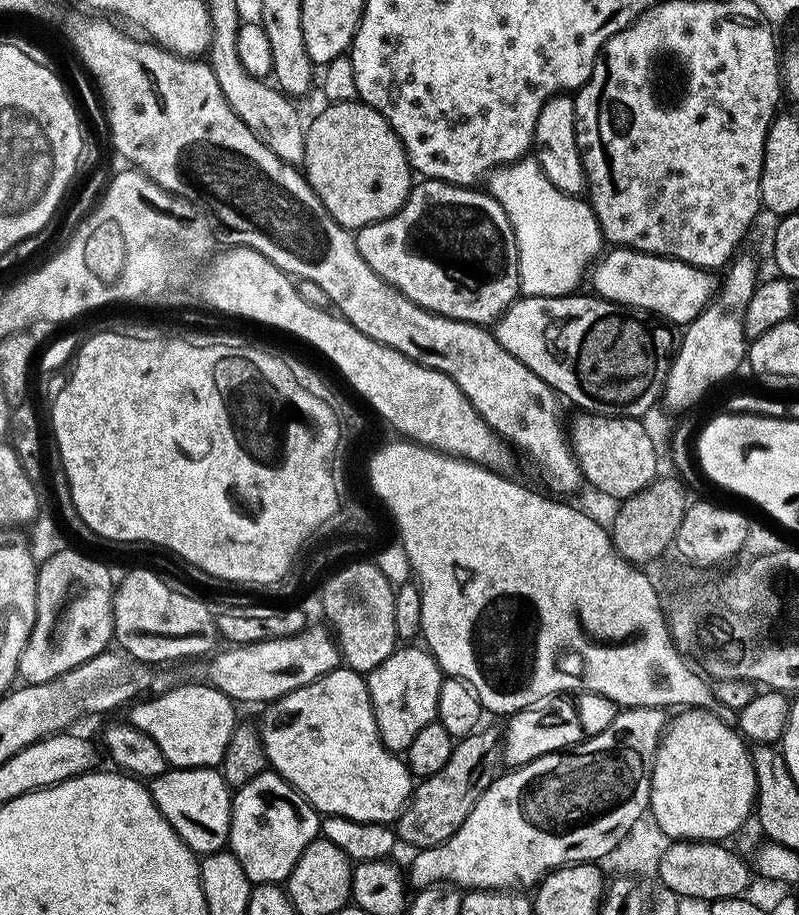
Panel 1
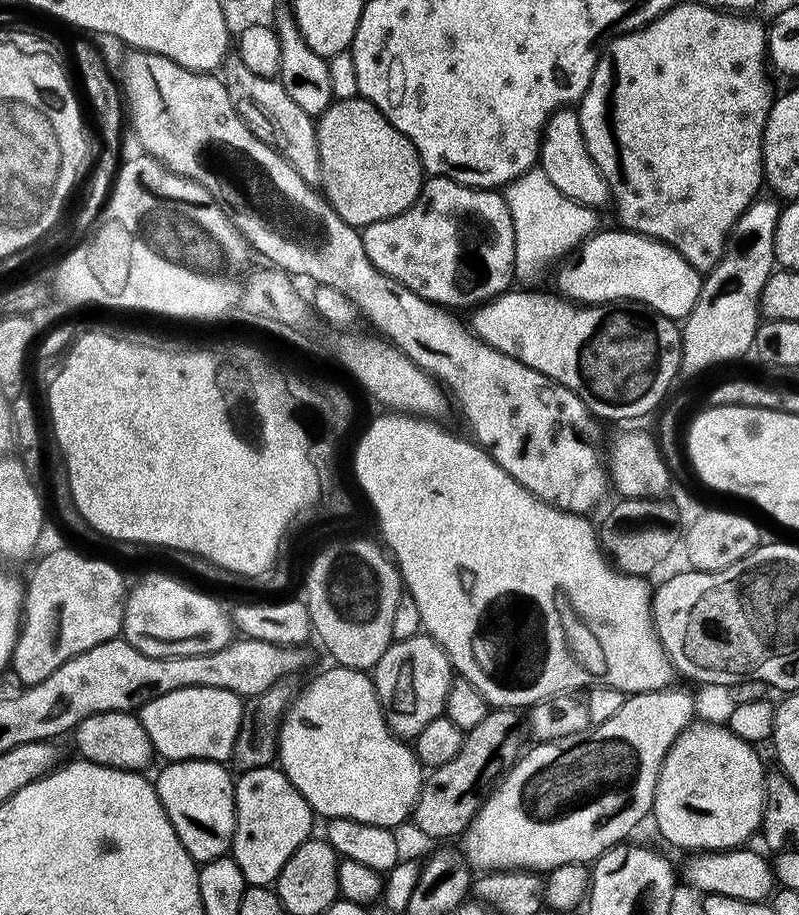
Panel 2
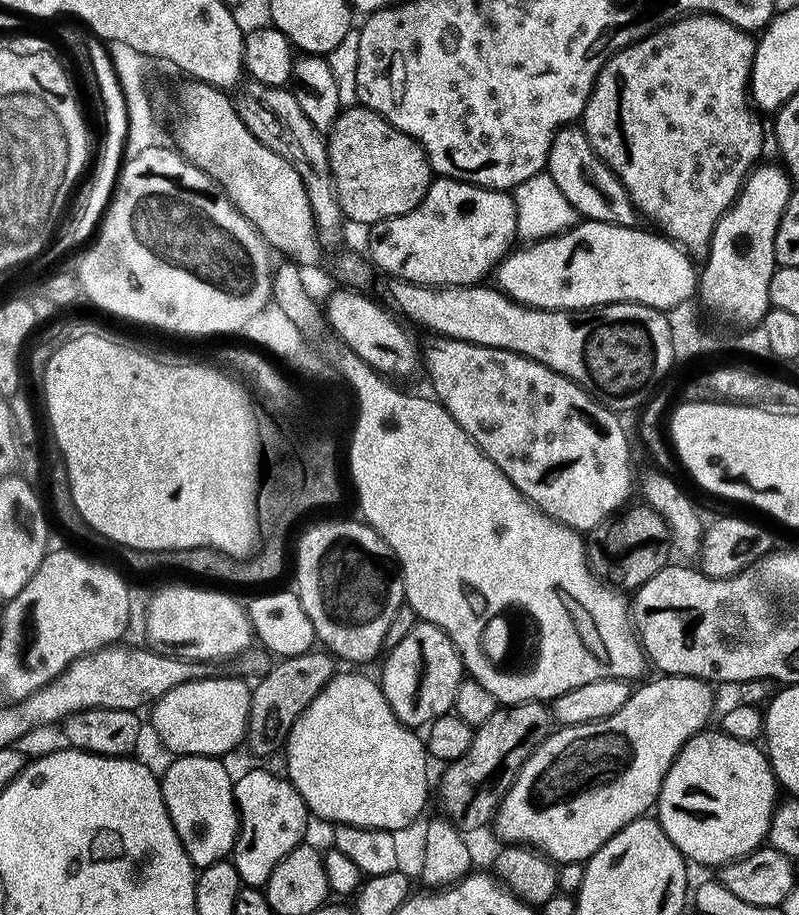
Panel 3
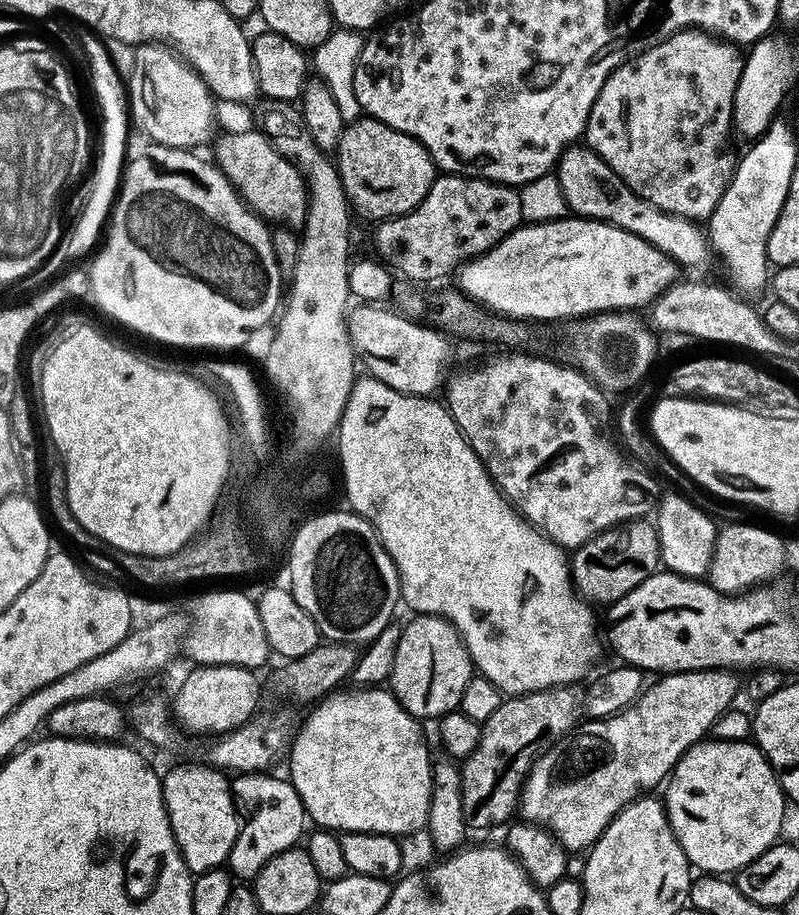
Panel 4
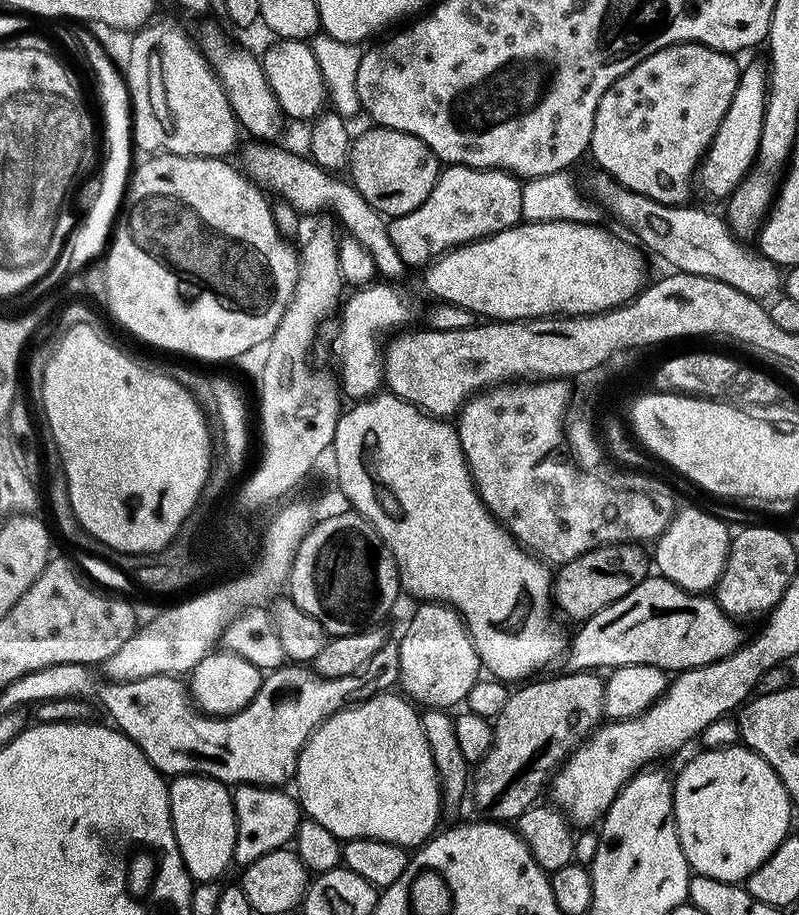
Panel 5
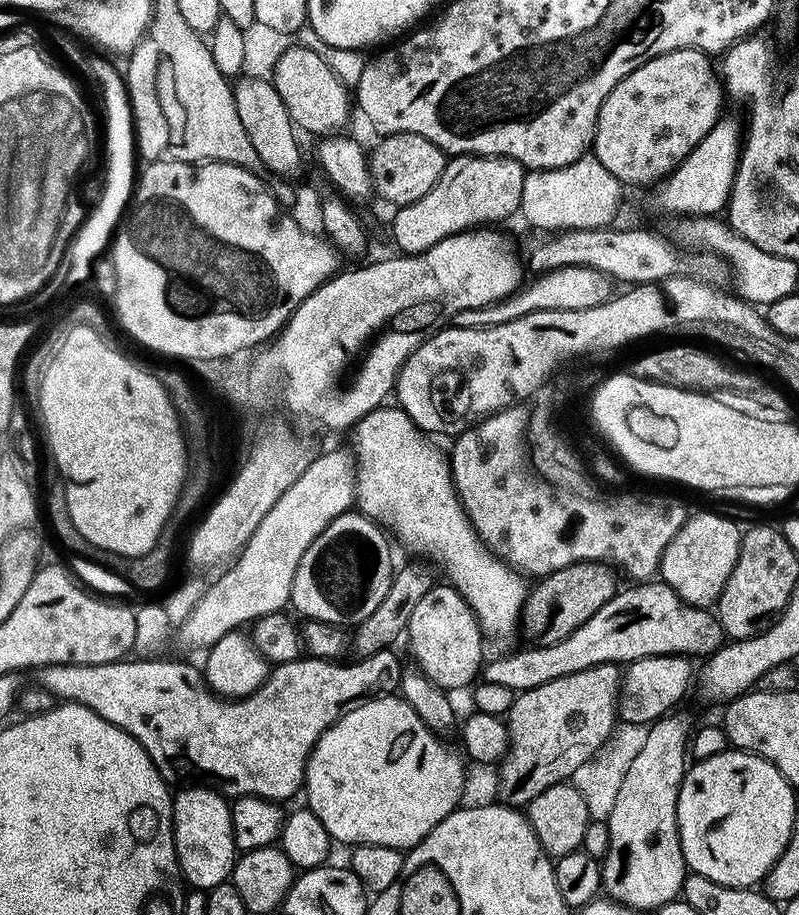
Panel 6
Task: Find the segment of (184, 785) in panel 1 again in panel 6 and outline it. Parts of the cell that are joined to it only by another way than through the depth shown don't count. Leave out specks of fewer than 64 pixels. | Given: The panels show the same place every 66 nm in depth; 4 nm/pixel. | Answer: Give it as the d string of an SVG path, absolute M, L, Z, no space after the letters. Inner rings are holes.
M184 786L172 798L172 837L176 840L176 860L180 863L180 875L193 889L207 890L225 883L231 877L236 864L238 849L232 829L232 810L229 801L215 788Z

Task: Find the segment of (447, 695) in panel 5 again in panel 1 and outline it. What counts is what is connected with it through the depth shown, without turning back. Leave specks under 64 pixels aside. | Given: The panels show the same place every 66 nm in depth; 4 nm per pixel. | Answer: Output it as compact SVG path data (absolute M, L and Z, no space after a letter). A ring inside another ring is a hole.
M397 647L396 651L388 653L386 662L376 664L366 676L380 740L397 754L407 753L410 742L414 742L421 730L436 720L438 690L445 678L431 651L419 647Z

